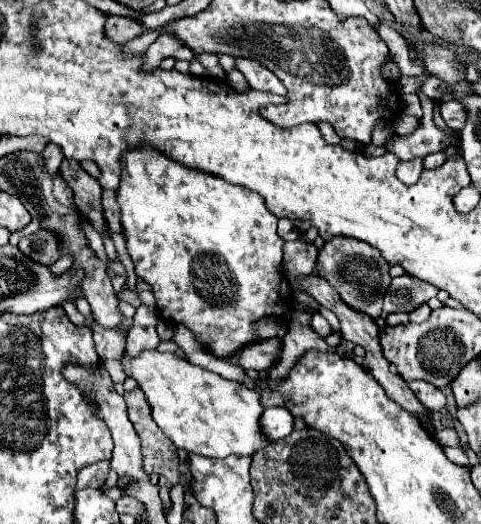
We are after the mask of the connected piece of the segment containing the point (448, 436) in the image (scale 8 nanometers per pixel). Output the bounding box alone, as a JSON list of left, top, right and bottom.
[434,429,458,445]

